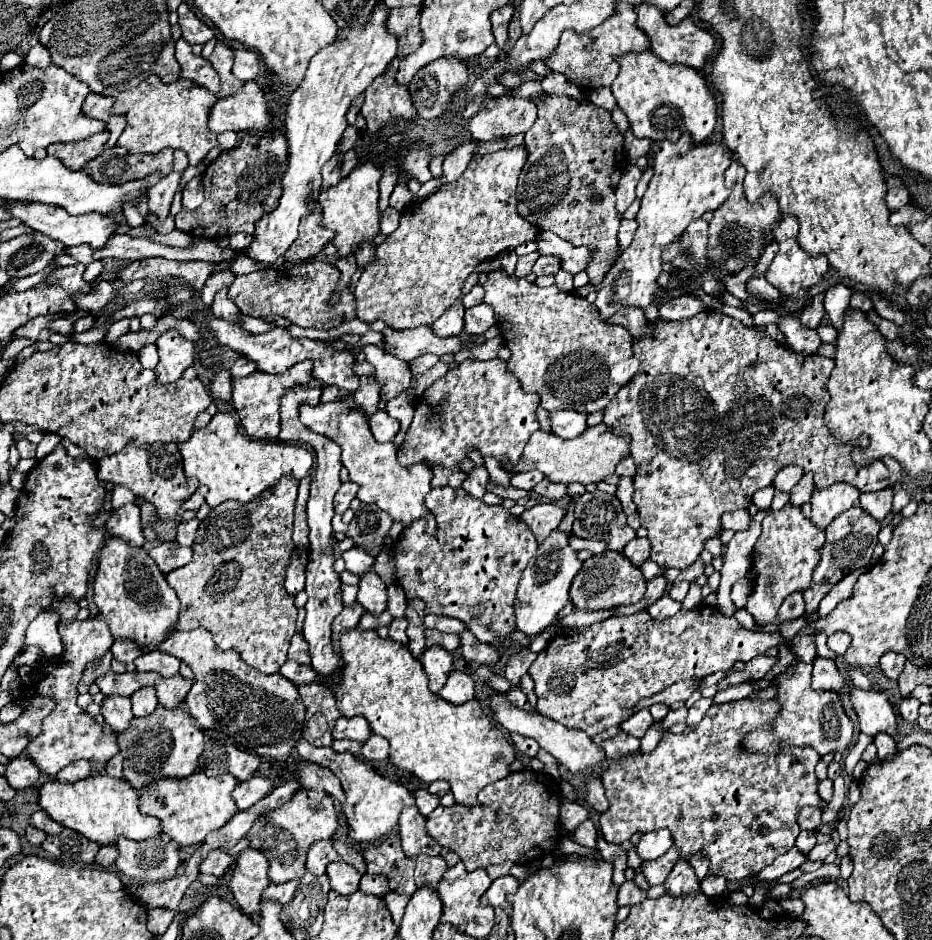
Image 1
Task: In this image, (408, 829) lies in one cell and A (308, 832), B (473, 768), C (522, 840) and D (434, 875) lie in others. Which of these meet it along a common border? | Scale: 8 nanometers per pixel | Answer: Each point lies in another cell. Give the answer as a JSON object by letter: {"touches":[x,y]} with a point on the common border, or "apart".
{"A":"apart","B":"apart","C":{"touches":[430,835]},"D":{"touches":[427,855]}}

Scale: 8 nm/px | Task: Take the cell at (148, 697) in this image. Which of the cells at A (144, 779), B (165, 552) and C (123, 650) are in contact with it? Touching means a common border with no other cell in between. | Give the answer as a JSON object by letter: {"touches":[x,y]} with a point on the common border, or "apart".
{"A":{"touches":[148,715]},"B":"apart","C":"apart"}

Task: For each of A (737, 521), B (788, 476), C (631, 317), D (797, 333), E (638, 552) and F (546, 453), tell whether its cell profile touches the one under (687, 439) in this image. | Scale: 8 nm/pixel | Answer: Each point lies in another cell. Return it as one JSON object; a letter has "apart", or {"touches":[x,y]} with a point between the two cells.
{"A":{"touches":[728,511]},"B":{"touches":[785,466]},"C":{"touches":[646,335]},"D":{"touches":[800,352]},"E":{"touches":[650,547]},"F":{"touches":[619,435]}}

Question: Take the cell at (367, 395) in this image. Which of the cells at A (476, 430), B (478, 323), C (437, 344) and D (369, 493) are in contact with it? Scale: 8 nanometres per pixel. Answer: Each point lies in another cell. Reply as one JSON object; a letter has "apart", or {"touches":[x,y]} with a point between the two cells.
{"A":"apart","B":"apart","C":"apart","D":{"touches":[359,407]}}

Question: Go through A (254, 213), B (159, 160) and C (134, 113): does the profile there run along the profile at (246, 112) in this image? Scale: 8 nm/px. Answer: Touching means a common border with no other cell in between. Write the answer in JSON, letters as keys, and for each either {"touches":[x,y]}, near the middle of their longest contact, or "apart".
{"A":{"touches":[253,131]},"B":"apart","C":{"touches":[212,130]}}

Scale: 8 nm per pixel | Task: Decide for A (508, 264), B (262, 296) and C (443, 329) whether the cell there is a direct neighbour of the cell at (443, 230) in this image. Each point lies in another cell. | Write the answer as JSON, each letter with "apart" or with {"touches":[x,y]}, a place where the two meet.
{"A":{"touches":[505,252]},"B":{"touches":[355,305]},"C":{"touches":[446,309]}}

